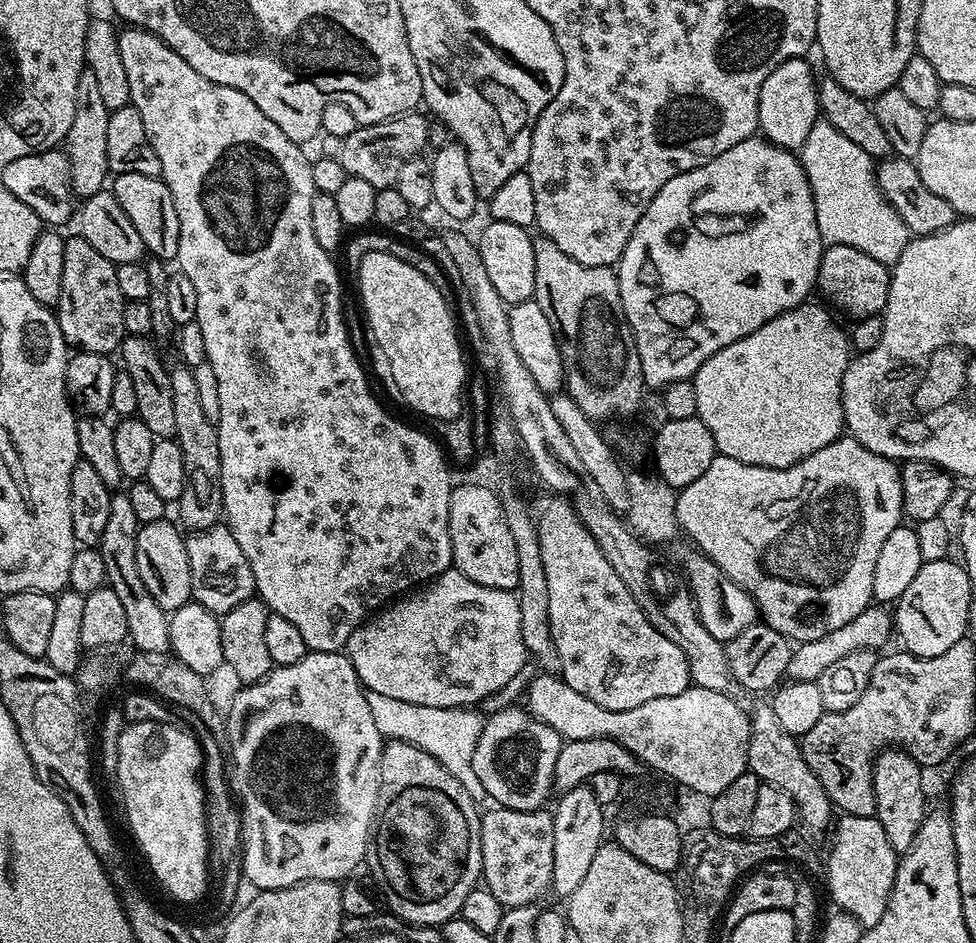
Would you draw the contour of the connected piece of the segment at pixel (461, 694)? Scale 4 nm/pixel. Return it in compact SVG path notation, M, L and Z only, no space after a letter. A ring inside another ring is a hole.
M454 567L427 581L419 590L393 599L359 624L354 634L350 634L346 655L367 691L377 691L416 706L442 708L479 705L479 700L502 691L530 660L522 642L519 595L515 591L478 586L478 582L470 582L466 574Z

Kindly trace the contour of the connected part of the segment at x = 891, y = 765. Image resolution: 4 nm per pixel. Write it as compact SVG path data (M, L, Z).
M885 748L876 757L872 767L876 821L886 830L886 839L897 854L910 850L914 838L918 838L918 826L922 826L926 805L924 805L924 776L921 766L901 748Z

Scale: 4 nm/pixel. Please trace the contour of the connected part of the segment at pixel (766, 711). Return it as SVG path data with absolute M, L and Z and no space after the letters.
M764 702L750 708L748 721L750 722L750 742L748 743L747 771L753 772L763 783L773 784L775 788L787 794L796 804L799 823L809 833L822 831L828 823L829 827L834 820L832 799L826 794L822 782L814 778L814 770L806 766L806 758L802 758L799 739L786 730L782 730L771 703Z

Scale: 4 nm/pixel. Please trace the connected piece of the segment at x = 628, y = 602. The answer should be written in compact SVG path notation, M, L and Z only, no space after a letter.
M552 499L556 500L538 512L536 533L542 550L542 570L546 572L546 594L550 598L550 634L562 660L559 675L578 694L586 694L590 702L598 702L606 710L634 710L634 706L642 706L642 702L651 702L653 698L682 694L690 687L686 654L666 634L660 634L646 618L642 606L634 602L634 594L626 590L614 566L606 562L598 542L573 510L571 499Z

